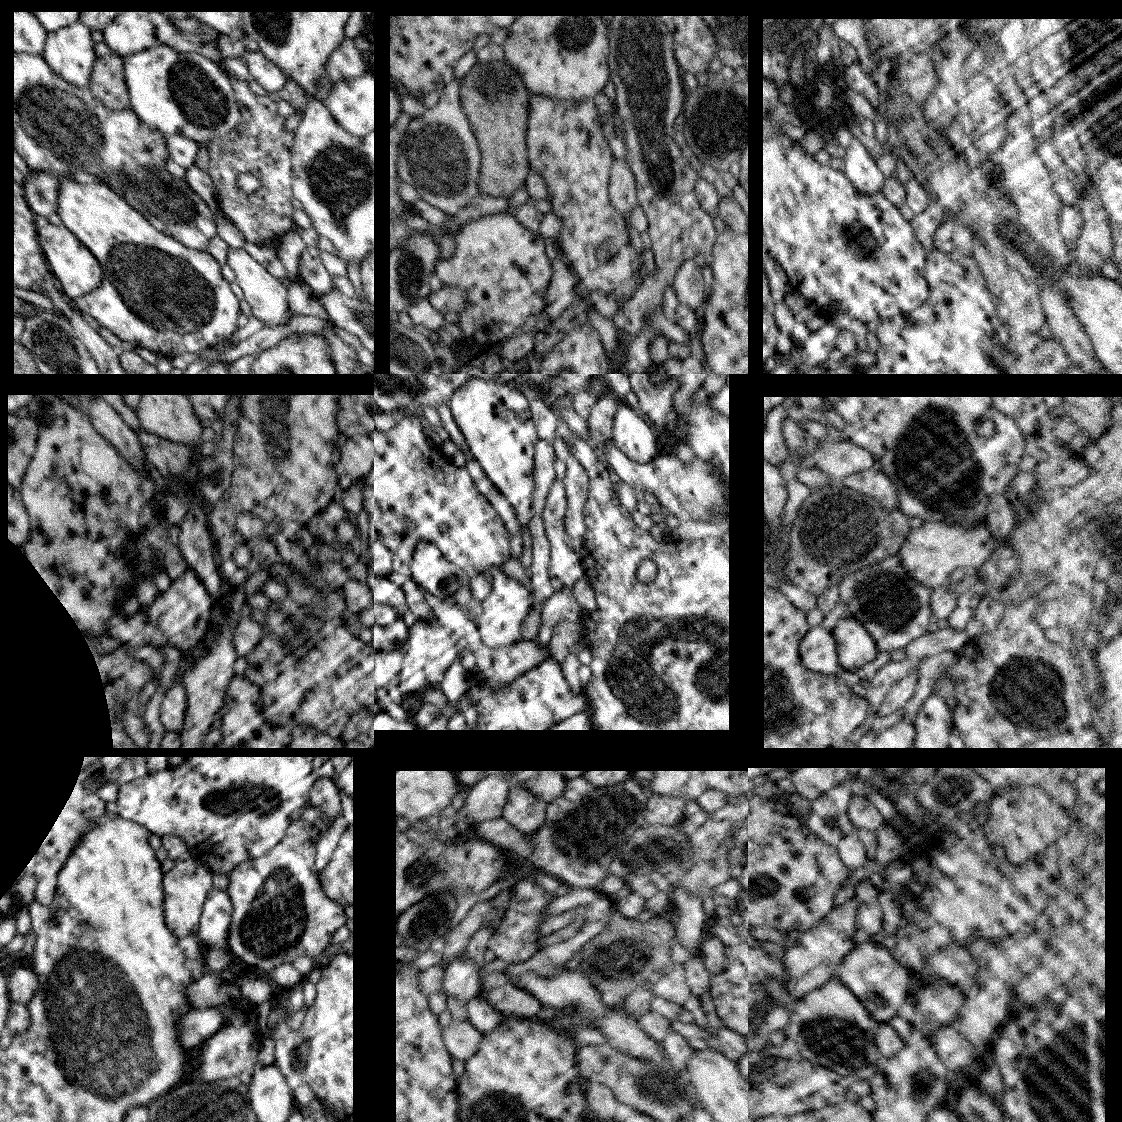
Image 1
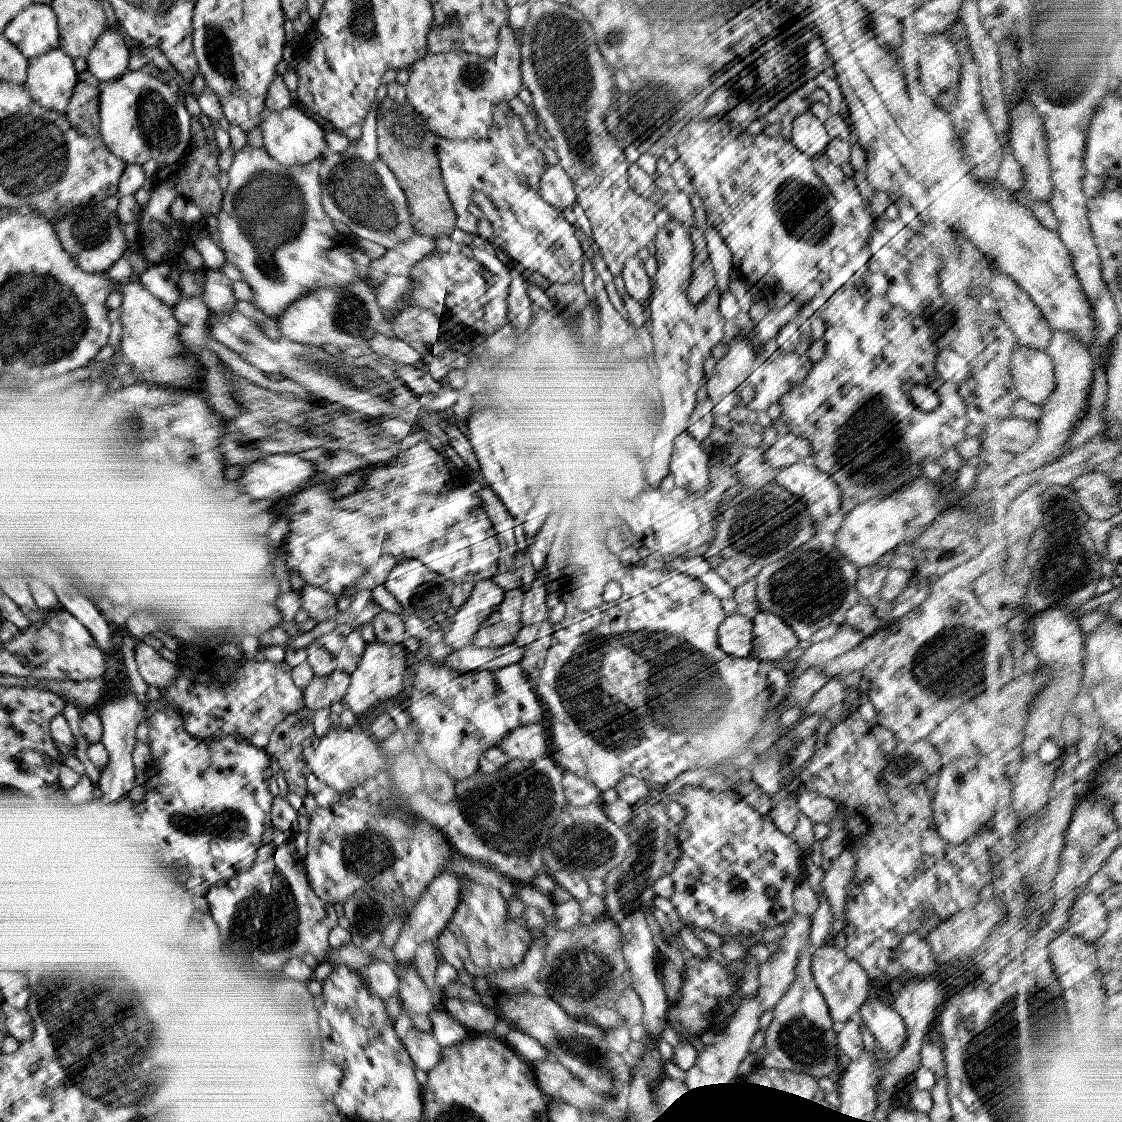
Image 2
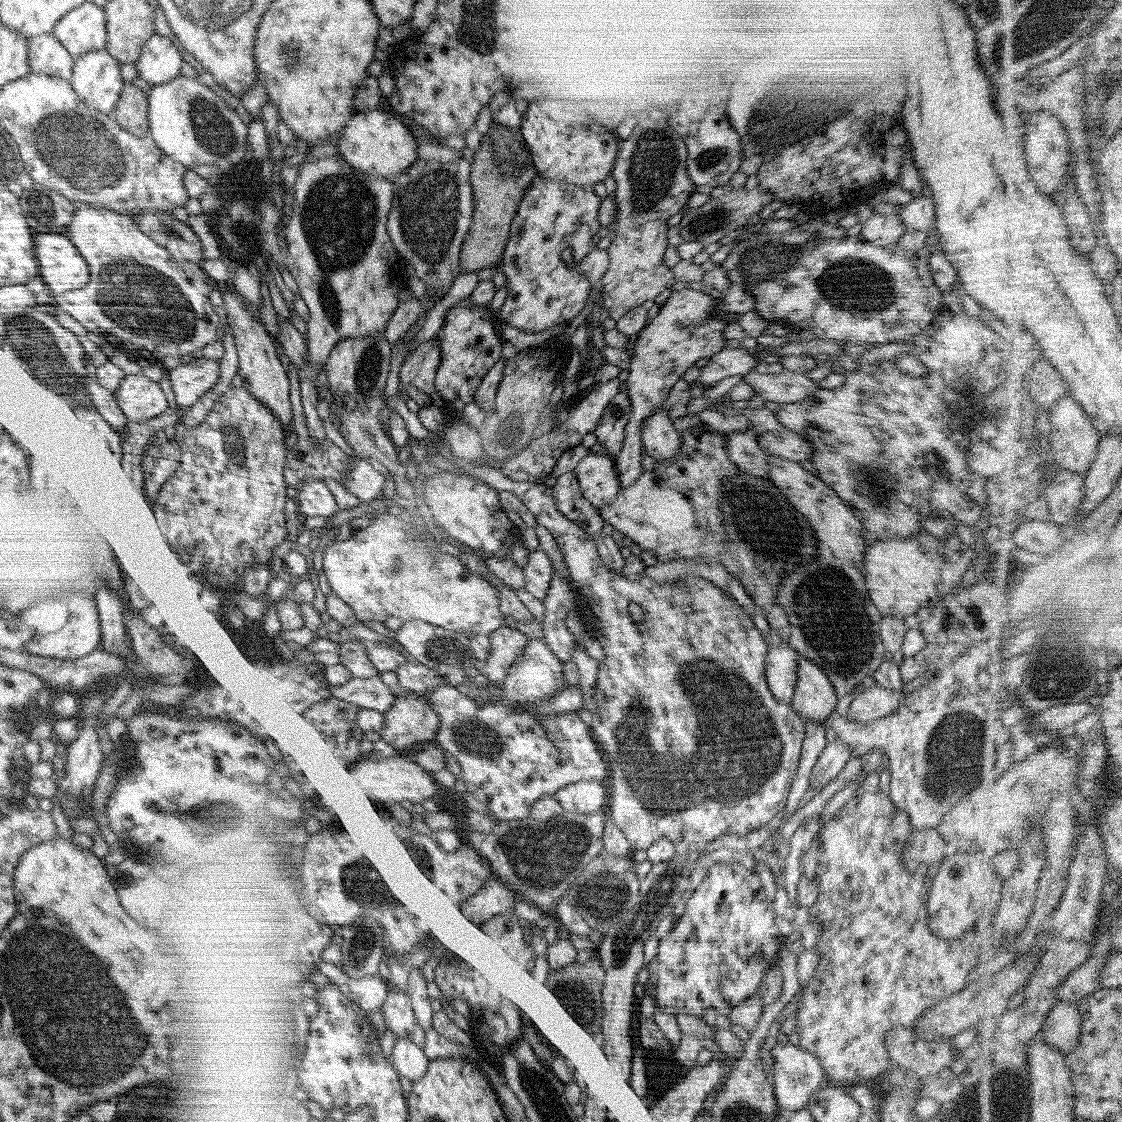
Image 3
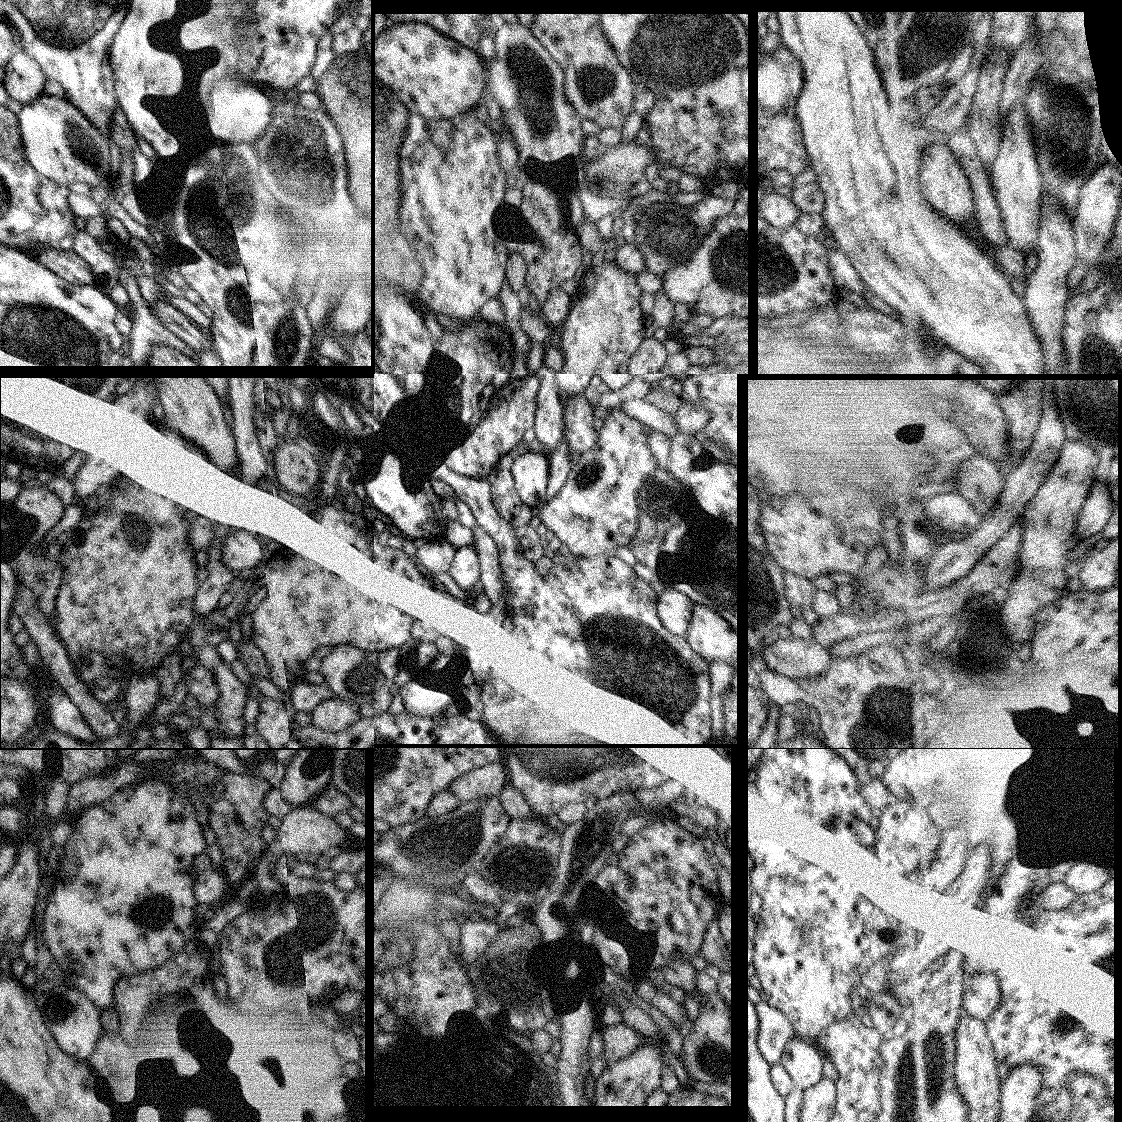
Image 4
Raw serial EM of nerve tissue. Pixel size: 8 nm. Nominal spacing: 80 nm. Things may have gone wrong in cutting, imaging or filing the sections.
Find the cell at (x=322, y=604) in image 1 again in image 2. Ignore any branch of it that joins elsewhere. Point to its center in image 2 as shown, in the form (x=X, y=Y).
(x=220, y=694)

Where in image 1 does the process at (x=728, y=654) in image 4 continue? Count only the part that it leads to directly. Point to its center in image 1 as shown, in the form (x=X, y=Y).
(x=856, y=649)

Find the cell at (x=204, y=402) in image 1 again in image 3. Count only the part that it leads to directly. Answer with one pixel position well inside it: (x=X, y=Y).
(x=186, y=384)

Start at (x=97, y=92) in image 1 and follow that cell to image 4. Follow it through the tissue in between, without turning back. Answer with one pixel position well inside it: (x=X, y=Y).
(x=4, y=134)

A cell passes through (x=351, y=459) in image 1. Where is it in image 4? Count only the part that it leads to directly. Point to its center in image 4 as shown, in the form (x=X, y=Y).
(x=243, y=551)

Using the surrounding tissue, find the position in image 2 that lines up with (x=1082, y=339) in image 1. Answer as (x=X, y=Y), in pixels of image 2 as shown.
(x=1024, y=299)

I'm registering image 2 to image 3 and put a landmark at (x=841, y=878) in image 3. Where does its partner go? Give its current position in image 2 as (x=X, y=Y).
(x=843, y=794)

